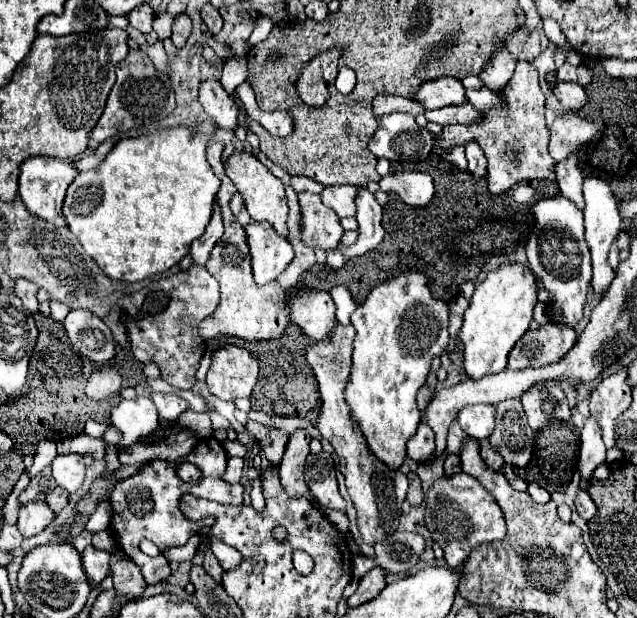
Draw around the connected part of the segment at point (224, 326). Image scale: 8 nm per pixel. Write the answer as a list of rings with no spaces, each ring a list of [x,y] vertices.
[[[214,142],[206,150],[206,158],[210,160],[210,166],[214,174],[222,180],[222,186],[218,190],[218,204],[222,208],[222,218],[224,218],[224,234],[212,248],[210,260],[206,262],[206,270],[220,282],[220,302],[216,310],[204,318],[198,324],[198,332],[204,340],[218,338],[218,336],[236,336],[248,342],[258,342],[258,340],[272,340],[280,338],[290,322],[288,308],[284,308],[284,288],[280,288],[278,282],[270,282],[268,286],[256,286],[252,278],[252,268],[250,268],[250,256],[248,256],[248,238],[244,228],[238,224],[234,214],[230,212],[230,198],[236,194],[236,186],[232,180],[224,174],[224,164],[220,162],[224,146],[220,142]]]

